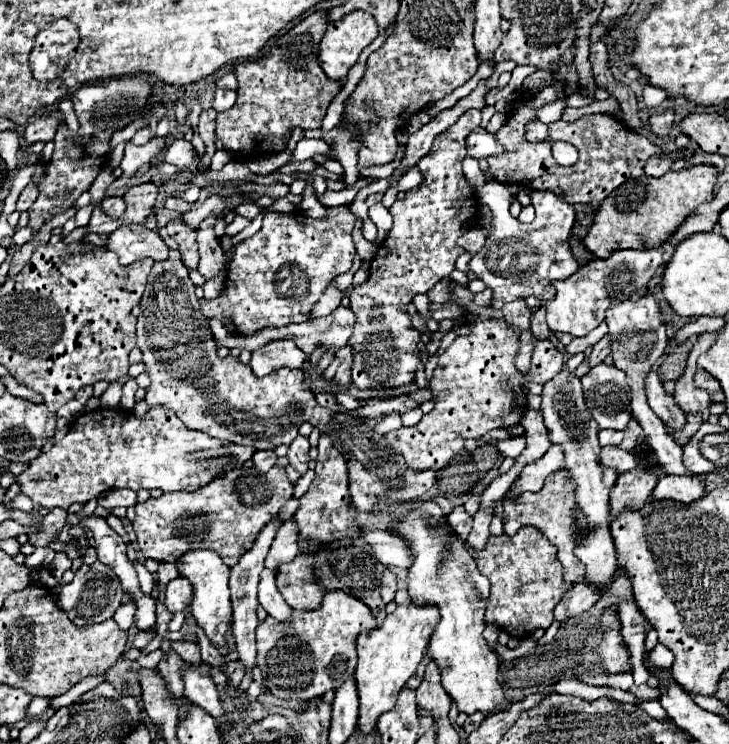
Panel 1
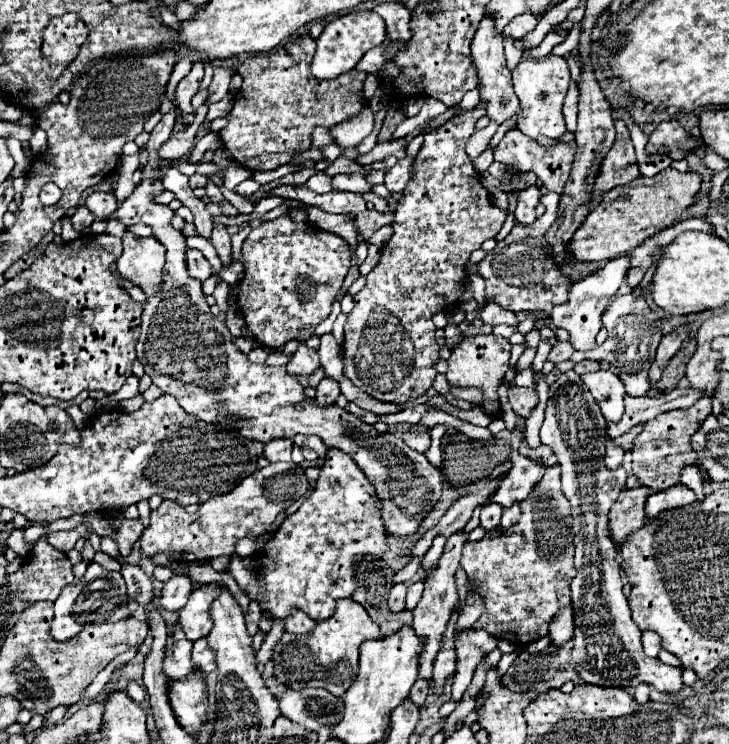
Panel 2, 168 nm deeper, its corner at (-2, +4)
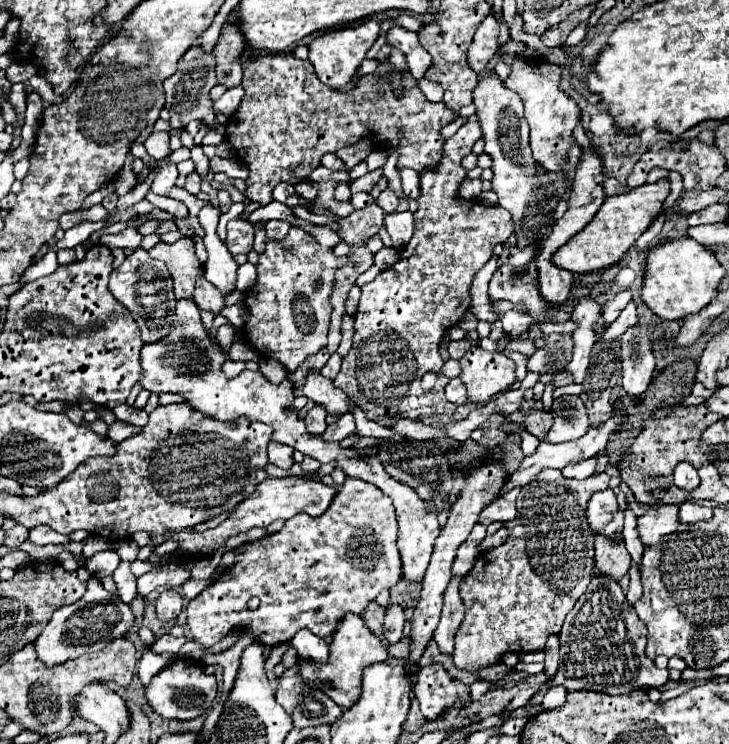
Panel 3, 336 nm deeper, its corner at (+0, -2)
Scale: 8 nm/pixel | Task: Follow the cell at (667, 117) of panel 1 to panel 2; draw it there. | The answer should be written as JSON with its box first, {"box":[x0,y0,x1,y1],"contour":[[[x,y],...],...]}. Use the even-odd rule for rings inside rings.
{"box":[646,119,696,159],"contour":[[[670,119],[670,121],[662,121],[652,131],[652,135],[648,137],[646,153],[648,155],[656,153],[660,147],[668,147],[668,155],[672,159],[682,159],[688,149],[696,147],[696,141],[690,139],[690,135],[680,127],[676,119]]]}

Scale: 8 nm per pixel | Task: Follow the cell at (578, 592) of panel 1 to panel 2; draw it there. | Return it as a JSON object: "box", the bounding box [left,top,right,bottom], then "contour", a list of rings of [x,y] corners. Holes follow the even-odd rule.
{"box":[550,605,574,647],"contour":[[[568,605],[554,615],[550,623],[550,639],[556,647],[560,647],[572,637],[572,631],[574,631],[574,611],[572,611],[572,605]]]}

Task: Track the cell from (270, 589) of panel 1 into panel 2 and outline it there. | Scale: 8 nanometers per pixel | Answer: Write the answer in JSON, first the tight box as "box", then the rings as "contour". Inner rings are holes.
{"box":[284,609,314,633],"contour":[[[292,609],[292,615],[284,619],[284,625],[286,625],[286,631],[290,633],[308,633],[314,627],[314,619],[304,615],[304,611]]]}

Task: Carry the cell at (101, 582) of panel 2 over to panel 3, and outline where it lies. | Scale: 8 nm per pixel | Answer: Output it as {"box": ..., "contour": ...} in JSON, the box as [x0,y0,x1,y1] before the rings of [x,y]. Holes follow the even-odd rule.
{"box":[34,577,134,667],"contour":[[[92,577],[88,581],[86,595],[80,601],[54,611],[50,623],[36,639],[34,649],[38,653],[38,659],[46,667],[54,667],[54,665],[66,663],[70,659],[78,659],[80,655],[88,655],[98,649],[104,649],[108,641],[126,635],[132,629],[132,625],[134,625],[134,615],[132,615],[130,607],[124,601],[120,601],[118,597],[110,595],[102,587],[102,583],[96,577]]]}

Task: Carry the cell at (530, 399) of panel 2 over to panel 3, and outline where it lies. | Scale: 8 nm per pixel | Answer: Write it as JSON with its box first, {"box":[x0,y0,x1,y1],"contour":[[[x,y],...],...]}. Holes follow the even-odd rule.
{"box":[526,409,554,441],"contour":[[[532,409],[530,413],[528,413],[528,417],[526,417],[526,429],[528,429],[528,433],[532,433],[534,437],[538,437],[540,441],[546,437],[546,433],[550,431],[550,425],[554,423],[552,421],[554,417],[552,417],[552,413],[544,413],[544,411],[538,411],[538,409]]]}

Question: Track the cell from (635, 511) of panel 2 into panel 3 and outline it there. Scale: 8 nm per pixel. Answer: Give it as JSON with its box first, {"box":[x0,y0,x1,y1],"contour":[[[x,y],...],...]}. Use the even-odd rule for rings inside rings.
{"box":[596,535,630,581],"contour":[[[596,535],[596,573],[606,573],[606,577],[620,581],[630,569],[630,555],[624,543],[614,543],[604,535]]]}

